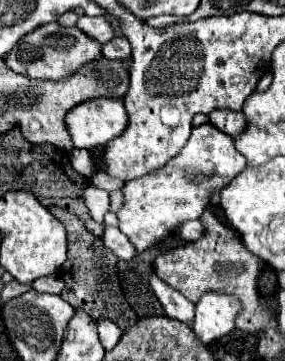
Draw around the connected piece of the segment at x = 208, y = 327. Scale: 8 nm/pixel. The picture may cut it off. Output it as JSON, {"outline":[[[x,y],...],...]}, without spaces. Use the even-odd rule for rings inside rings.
{"outline":[[[205,293],[195,305],[195,335],[207,345],[235,329],[235,319],[241,313],[241,301],[235,295]]]}

